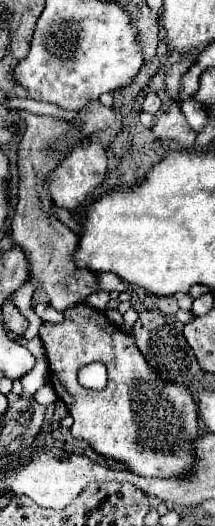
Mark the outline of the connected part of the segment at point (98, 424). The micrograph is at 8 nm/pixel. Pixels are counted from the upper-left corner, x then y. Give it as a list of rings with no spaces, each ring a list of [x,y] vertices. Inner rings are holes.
[[[77,304],[65,312],[65,320],[61,324],[43,322],[39,330],[39,338],[47,350],[51,384],[57,396],[67,404],[69,414],[73,416],[71,434],[77,440],[85,440],[99,456],[111,458],[127,464],[127,468],[139,476],[155,476],[155,478],[185,478],[195,466],[195,448],[193,442],[199,438],[199,416],[197,404],[183,384],[169,384],[161,380],[159,374],[147,364],[131,334],[117,330],[101,310],[91,308],[89,304]],[[91,362],[101,362],[107,368],[107,386],[103,390],[87,390],[79,384],[77,374],[83,366]]]

